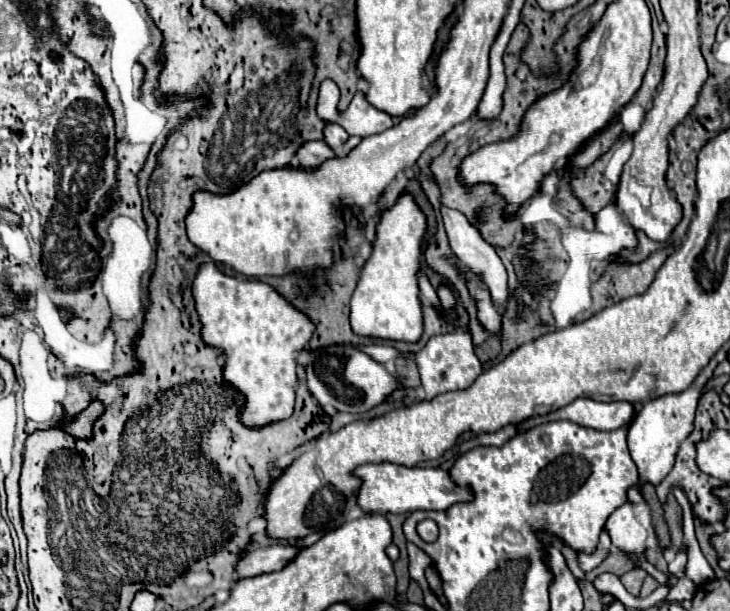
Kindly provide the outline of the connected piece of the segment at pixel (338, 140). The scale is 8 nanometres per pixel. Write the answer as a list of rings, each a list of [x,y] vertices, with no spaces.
[[[325,123],[325,129],[323,129],[323,141],[333,149],[337,151],[345,141],[347,141],[347,131],[337,125],[337,123]]]

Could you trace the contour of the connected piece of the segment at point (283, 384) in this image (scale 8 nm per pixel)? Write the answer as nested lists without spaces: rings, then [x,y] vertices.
[[[203,263],[199,267],[193,281],[193,299],[203,341],[209,347],[221,349],[225,355],[223,379],[245,397],[245,403],[237,409],[239,421],[247,429],[263,429],[265,425],[291,417],[299,383],[297,359],[315,333],[311,317],[291,305],[271,285],[229,277],[215,263]]]

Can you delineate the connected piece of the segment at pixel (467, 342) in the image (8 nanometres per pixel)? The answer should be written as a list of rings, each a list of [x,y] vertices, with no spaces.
[[[457,325],[453,333],[439,335],[439,339],[429,339],[429,343],[419,353],[415,353],[415,363],[421,373],[421,383],[423,383],[427,401],[431,401],[433,397],[445,391],[467,389],[481,373],[481,363],[473,351],[471,333],[465,325]]]

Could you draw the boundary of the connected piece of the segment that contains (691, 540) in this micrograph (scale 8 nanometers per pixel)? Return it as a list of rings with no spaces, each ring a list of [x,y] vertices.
[[[674,487],[673,495],[677,499],[677,503],[681,505],[683,509],[683,543],[687,547],[687,577],[695,583],[695,585],[703,585],[707,583],[709,579],[713,579],[713,569],[711,565],[707,563],[707,559],[703,557],[701,549],[699,549],[699,543],[695,539],[695,531],[693,531],[693,511],[691,511],[691,505],[685,497],[685,493],[681,489]]]

